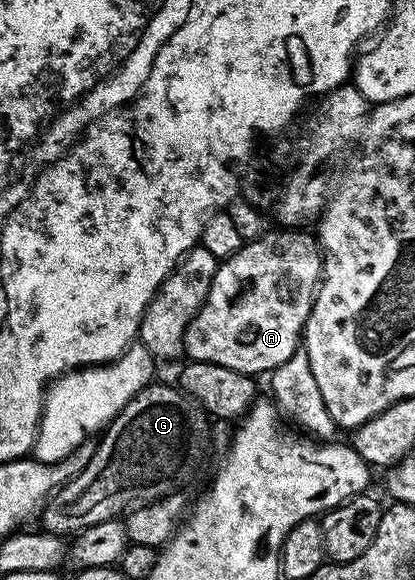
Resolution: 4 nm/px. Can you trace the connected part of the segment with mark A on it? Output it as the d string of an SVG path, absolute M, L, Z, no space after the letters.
M301 227L278 230L278 233L270 231L259 239L244 242L238 253L218 264L207 299L184 332L183 351L188 360L231 367L231 371L250 375L265 375L279 367L279 363L287 363L302 344L305 324L317 298L317 286L321 284L321 243Z

